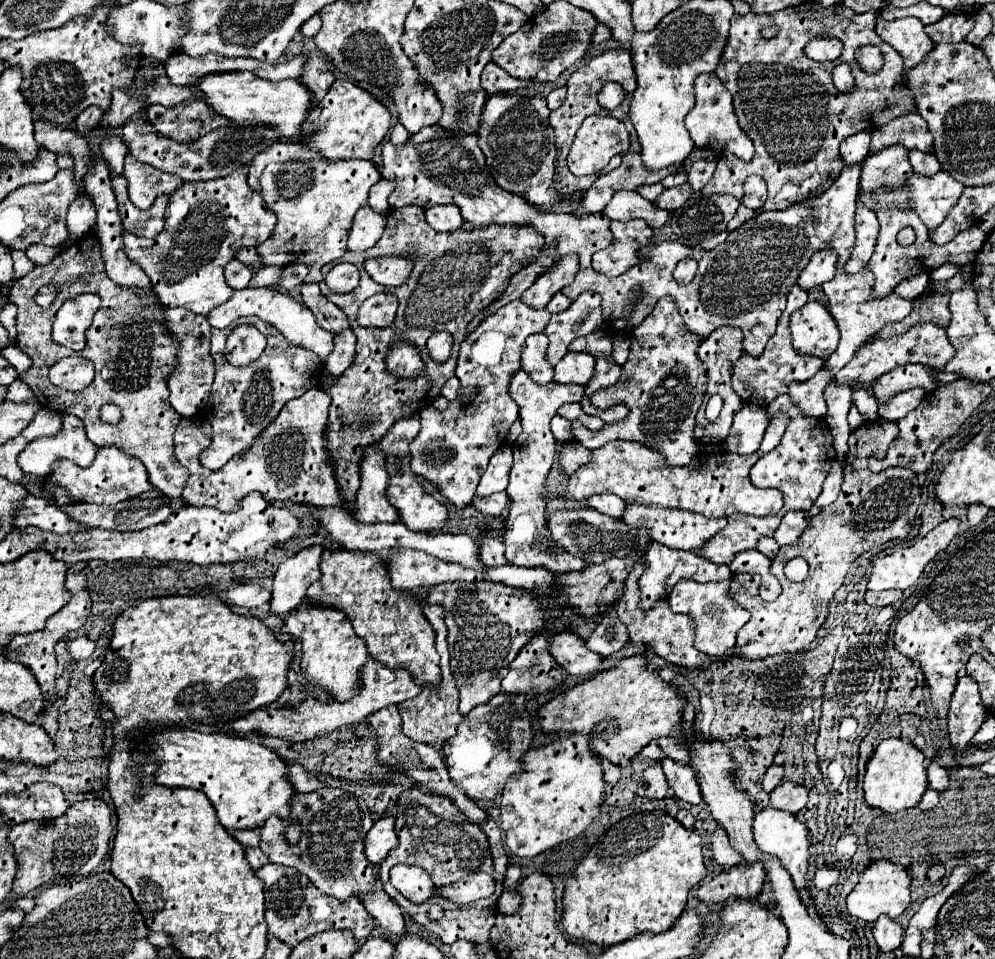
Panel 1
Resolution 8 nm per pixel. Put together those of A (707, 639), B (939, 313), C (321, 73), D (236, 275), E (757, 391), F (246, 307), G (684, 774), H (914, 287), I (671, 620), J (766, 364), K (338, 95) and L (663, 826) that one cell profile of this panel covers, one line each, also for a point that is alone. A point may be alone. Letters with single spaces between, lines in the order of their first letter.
A
B
C
D
E J
F
G
H
I
K
L

